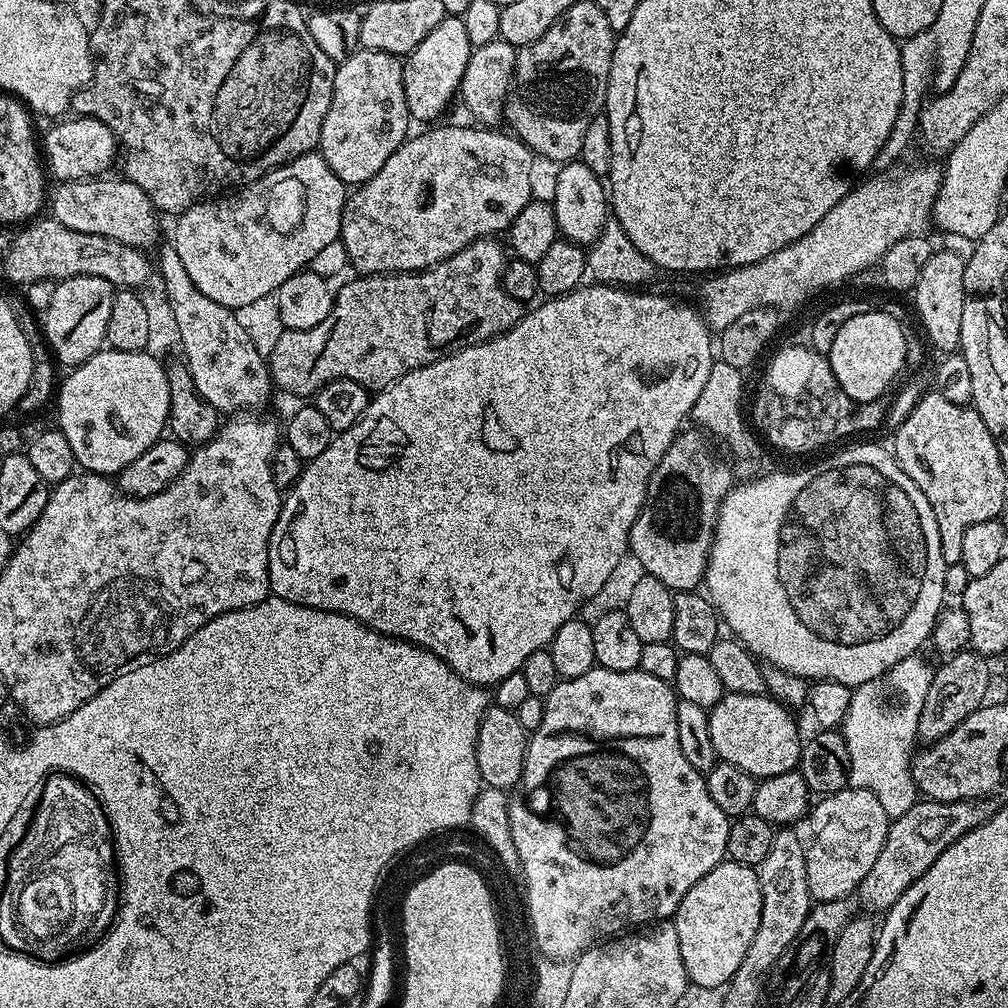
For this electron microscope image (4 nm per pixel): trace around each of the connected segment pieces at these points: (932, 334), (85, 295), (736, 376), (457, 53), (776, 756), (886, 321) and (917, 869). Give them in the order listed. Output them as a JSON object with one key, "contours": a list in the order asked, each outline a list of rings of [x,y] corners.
{"contours":[[[[933,251],[930,262],[922,266],[922,274],[918,278],[914,289],[916,296],[916,312],[920,315],[920,324],[928,335],[928,340],[937,348],[937,353],[947,354],[957,351],[960,347],[960,335],[962,334],[962,306],[964,305],[964,266],[966,260],[956,252]]],[[[71,276],[68,280],[59,281],[54,290],[50,306],[42,313],[42,331],[52,355],[61,365],[75,366],[84,364],[95,352],[101,351],[106,344],[106,322],[110,322],[110,306],[114,295],[114,285],[108,280],[93,276]]],[[[721,360],[713,361],[706,383],[702,386],[702,391],[698,394],[698,399],[691,408],[689,419],[692,422],[695,421],[697,427],[704,429],[711,435],[716,434],[724,440],[737,464],[746,472],[744,474],[752,476],[761,471],[760,466],[764,452],[755,431],[747,421],[742,422],[742,410],[740,408],[742,376],[744,374],[741,369],[730,366],[729,363]]],[[[445,15],[444,20],[438,22],[438,26],[434,26],[434,30],[430,30],[430,34],[426,34],[426,38],[422,38],[422,42],[418,42],[418,46],[412,52],[408,53],[406,59],[403,61],[404,77],[402,78],[402,86],[406,90],[408,115],[413,121],[439,121],[436,119],[451,106],[452,99],[454,101],[457,99],[460,91],[460,83],[462,82],[462,74],[466,74],[466,62],[470,62],[472,49],[472,43],[466,34],[466,26],[463,19],[458,16]]],[[[734,692],[727,693],[708,713],[710,739],[714,741],[717,757],[723,763],[738,766],[757,778],[793,771],[800,763],[802,735],[800,736],[799,730],[796,729],[792,716],[793,713],[789,709],[767,694],[751,696]]],[[[859,312],[834,337],[834,346],[827,352],[828,361],[838,378],[838,386],[850,394],[852,400],[879,400],[896,380],[908,356],[908,340],[904,328],[888,312]]],[[[918,800],[910,810],[889,823],[885,844],[870,872],[854,893],[855,900],[868,912],[885,912],[937,861],[938,854],[946,850],[962,834],[974,830],[986,819],[985,805],[980,802],[959,800],[938,802]]]]}

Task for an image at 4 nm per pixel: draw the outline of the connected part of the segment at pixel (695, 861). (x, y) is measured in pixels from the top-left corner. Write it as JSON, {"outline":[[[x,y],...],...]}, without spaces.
{"outline":[[[599,666],[591,668],[586,674],[578,674],[578,678],[561,679],[560,683],[554,686],[554,690],[550,690],[550,694],[543,697],[542,726],[538,726],[538,730],[528,738],[524,769],[518,785],[520,797],[513,799],[508,805],[510,830],[513,832],[514,845],[520,859],[519,875],[524,876],[525,892],[522,892],[522,896],[526,901],[527,922],[541,956],[572,962],[585,949],[605,938],[675,917],[678,906],[682,898],[686,898],[690,886],[706,878],[710,870],[725,863],[728,855],[730,817],[722,814],[721,808],[714,803],[714,798],[710,798],[710,790],[706,790],[704,781],[705,773],[694,770],[694,766],[686,762],[682,746],[678,746],[677,699],[673,685],[662,678],[654,678],[654,674],[639,670],[619,672]]]}

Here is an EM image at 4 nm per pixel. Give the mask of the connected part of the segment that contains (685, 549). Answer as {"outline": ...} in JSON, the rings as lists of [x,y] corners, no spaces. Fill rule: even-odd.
{"outline":[[[700,430],[688,431],[681,431],[674,442],[670,442],[666,454],[662,454],[662,462],[658,462],[650,478],[644,505],[638,518],[632,523],[632,533],[628,539],[631,555],[636,555],[637,562],[644,567],[641,569],[647,575],[658,578],[658,582],[671,588],[673,593],[695,592],[701,587],[704,571],[708,569],[712,539],[716,533],[716,519],[726,494],[734,487],[732,472],[712,453],[712,448],[708,445],[709,437]]]}

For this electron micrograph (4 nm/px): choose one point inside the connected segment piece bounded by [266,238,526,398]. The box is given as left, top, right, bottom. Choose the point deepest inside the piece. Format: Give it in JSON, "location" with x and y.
{"location":[381,327]}

